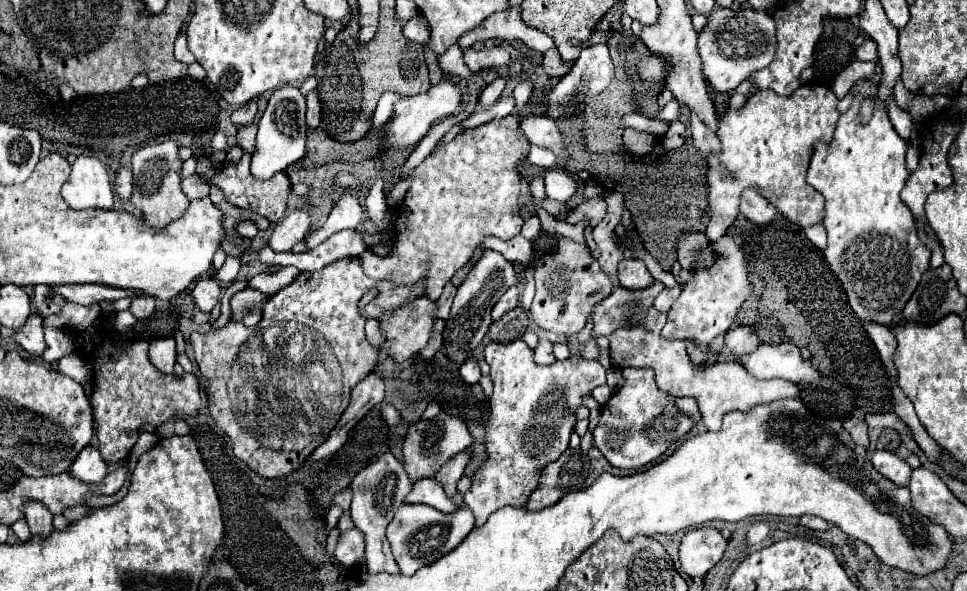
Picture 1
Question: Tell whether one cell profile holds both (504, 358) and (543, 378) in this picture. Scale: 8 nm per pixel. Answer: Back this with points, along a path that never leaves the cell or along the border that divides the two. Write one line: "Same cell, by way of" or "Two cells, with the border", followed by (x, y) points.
Same cell, by way of (521, 371)

